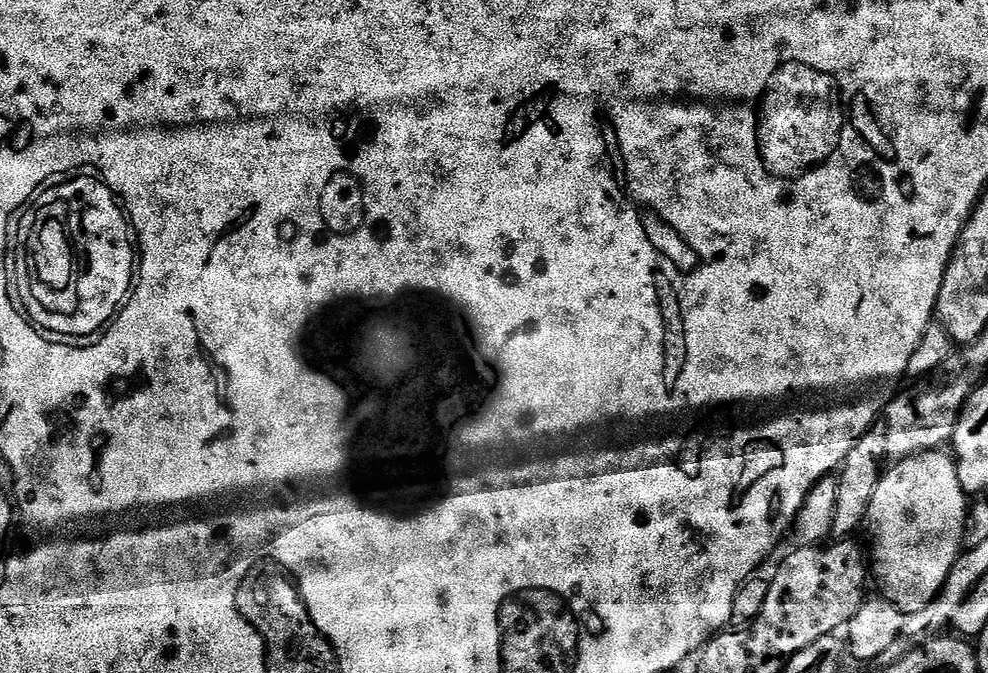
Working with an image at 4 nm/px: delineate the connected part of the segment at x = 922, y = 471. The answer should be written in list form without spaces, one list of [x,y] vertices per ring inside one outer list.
[[[937,450],[934,452],[917,452],[915,456],[907,456],[906,459],[899,461],[895,466],[889,468],[892,469],[890,469],[889,472],[887,469],[887,471],[881,475],[878,486],[874,490],[874,498],[870,498],[870,502],[868,503],[866,529],[868,528],[868,536],[872,539],[870,564],[874,569],[875,583],[877,580],[877,582],[884,587],[884,592],[882,592],[883,599],[886,600],[889,605],[896,607],[898,611],[905,614],[911,614],[918,610],[922,610],[930,601],[936,599],[936,597],[943,592],[946,578],[950,574],[953,566],[960,561],[962,549],[966,544],[966,521],[970,516],[970,501],[968,502],[969,497],[966,495],[962,482],[958,478],[956,461],[947,451]]]

